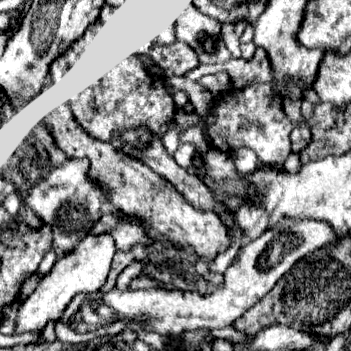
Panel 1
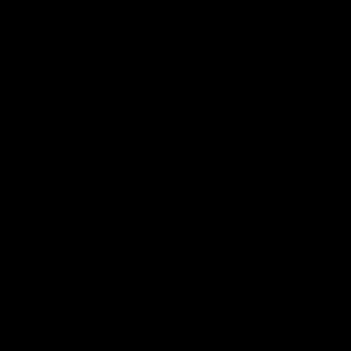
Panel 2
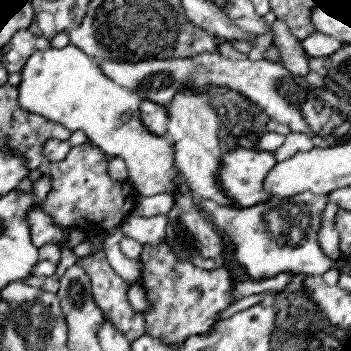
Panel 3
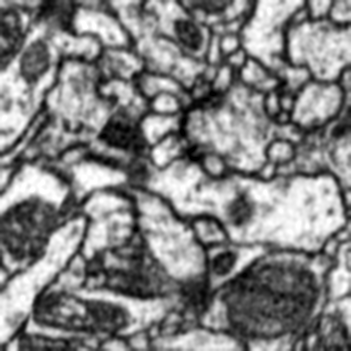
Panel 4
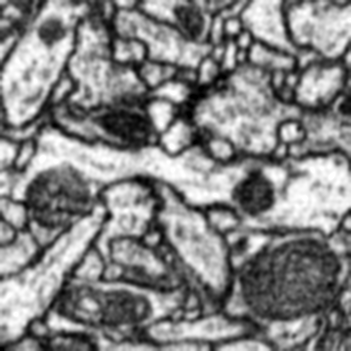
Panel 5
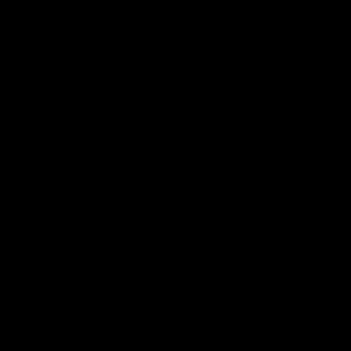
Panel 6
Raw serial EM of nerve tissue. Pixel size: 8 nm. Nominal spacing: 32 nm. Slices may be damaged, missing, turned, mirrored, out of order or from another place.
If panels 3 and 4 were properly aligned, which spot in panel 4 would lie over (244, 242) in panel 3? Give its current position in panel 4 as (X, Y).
(56, 192)

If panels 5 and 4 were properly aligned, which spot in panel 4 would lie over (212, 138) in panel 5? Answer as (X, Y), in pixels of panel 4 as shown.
(202, 153)

